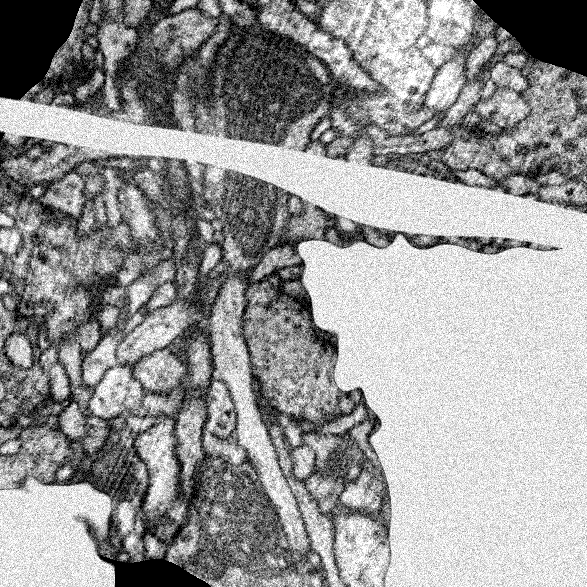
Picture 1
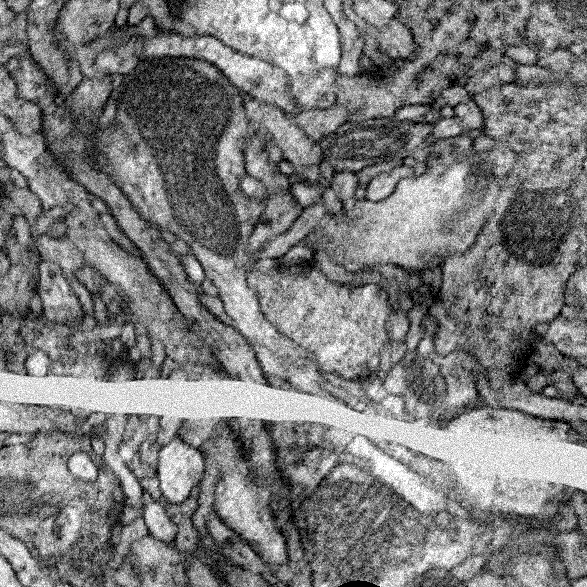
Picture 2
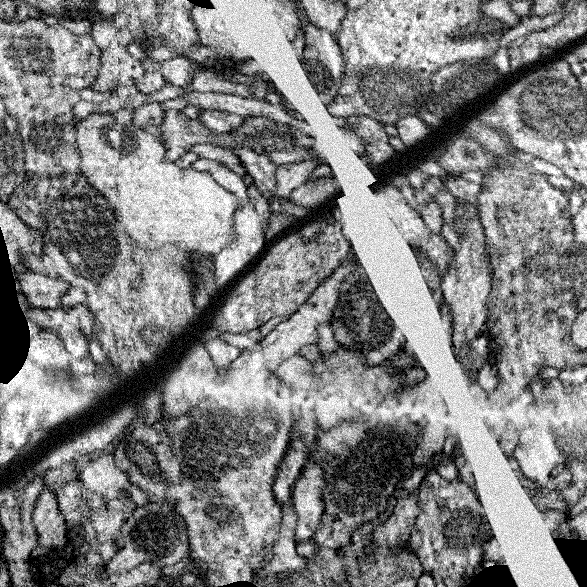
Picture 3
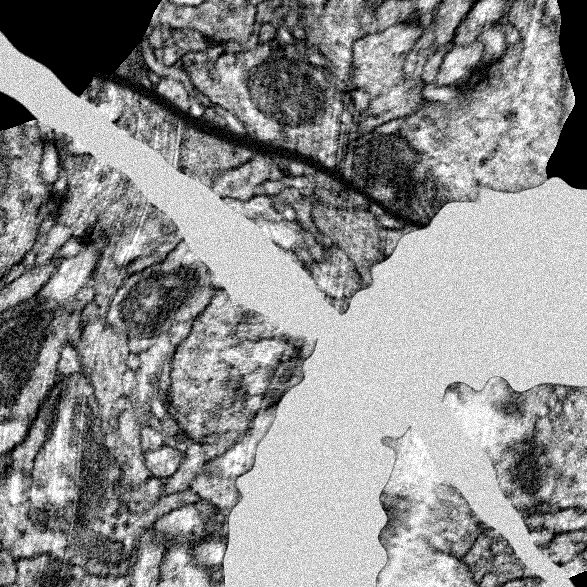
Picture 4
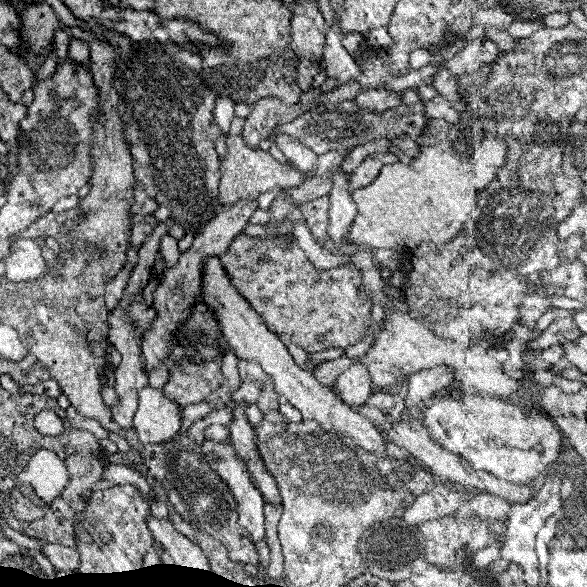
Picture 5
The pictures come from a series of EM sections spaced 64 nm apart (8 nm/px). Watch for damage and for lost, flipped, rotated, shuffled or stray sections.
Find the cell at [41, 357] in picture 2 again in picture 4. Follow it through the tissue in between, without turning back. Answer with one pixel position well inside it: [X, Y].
[111, 107]

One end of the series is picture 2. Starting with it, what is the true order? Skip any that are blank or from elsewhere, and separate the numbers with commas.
2, 1, 5, 3, 4

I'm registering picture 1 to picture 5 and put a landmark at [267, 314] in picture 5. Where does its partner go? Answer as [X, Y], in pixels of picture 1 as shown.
[254, 356]

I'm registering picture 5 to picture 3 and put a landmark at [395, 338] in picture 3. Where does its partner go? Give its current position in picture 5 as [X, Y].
[172, 355]

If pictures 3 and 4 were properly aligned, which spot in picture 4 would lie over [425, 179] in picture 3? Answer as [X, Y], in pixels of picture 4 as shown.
[291, 195]

